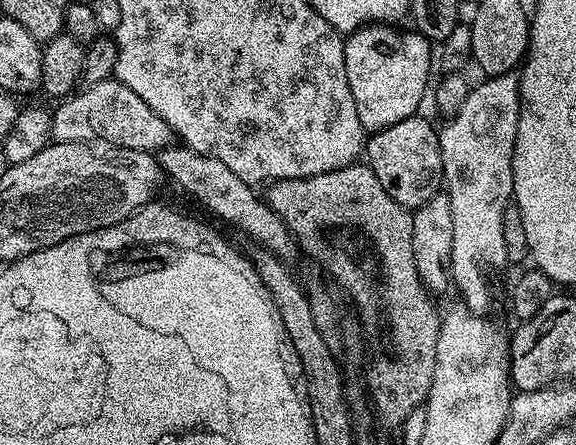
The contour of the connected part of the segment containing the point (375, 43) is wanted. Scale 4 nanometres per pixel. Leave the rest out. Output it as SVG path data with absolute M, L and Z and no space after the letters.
M393 24L360 26L344 39L347 84L351 84L359 124L369 134L377 134L383 128L391 128L391 124L399 124L399 120L414 117L430 89L429 39L397 28Z

